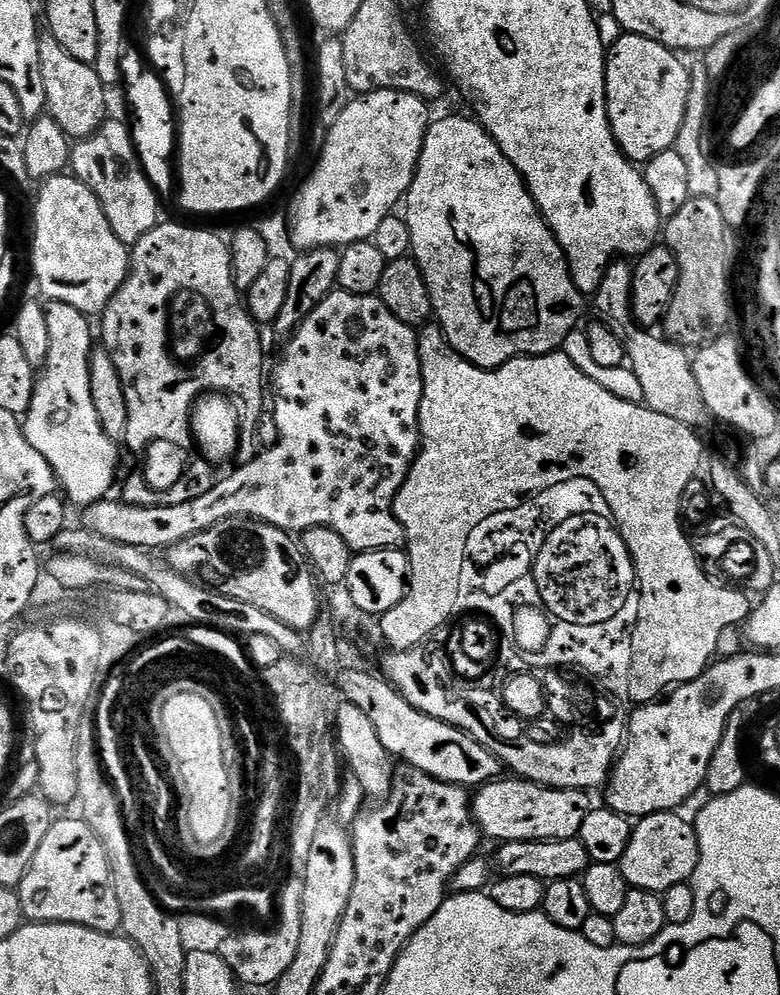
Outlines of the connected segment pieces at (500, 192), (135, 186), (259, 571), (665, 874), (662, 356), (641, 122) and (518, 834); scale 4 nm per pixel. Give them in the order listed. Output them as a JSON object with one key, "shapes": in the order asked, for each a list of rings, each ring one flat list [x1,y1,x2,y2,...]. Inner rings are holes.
{"shapes":[[[444,116,441,120,433,119,429,123,428,133,424,135,424,145,420,151,420,161,412,184,408,188,407,204,406,219,412,239,411,255,426,278,435,319,444,329,452,349,460,356,465,356,471,364,476,364,480,368,495,370,501,368,506,361,513,360,515,356,544,356,548,352,557,351,567,336,577,331,579,324,576,323,580,320,580,311,584,308,586,296,585,293,578,291,572,280,572,271,568,268,568,257,560,249,556,236,545,222,544,215,520,176,520,171,510,162,510,158,506,158,506,154,502,154,502,150,494,142,492,135,475,119,467,120,464,116]],[[105,119,95,134,79,141,72,150,71,175,76,176,98,196,109,219,110,228,123,244,134,246,150,230,162,222,160,216,161,193,150,182,140,165,136,143,132,140,132,129,120,120]],[[223,520,213,528,207,528,204,532,191,536,189,540,183,540,181,544,167,549,166,559,174,571,181,572,189,580,197,581,204,587,212,588,230,598,238,598,238,602,250,602,250,606,266,610,266,614,278,618,278,622,291,628,311,629,321,615,320,600,316,597,317,581,299,543,289,533,263,524,261,520]],[[679,811,655,812,643,817,633,827,626,854,620,859,620,869,632,888,662,894,670,886,687,884,700,861,700,847,691,819,683,820]],[[613,262,604,271,602,282,594,293,599,319,623,342,627,367,642,386,646,407,658,414,666,414,666,418,674,418,674,422,682,422,687,428,702,430,710,421,710,413,694,378,693,357,680,346,664,348,663,335,655,336,655,331,636,323,632,313,632,269,631,263]],[[621,35,618,43,611,45,606,56,606,98,608,99,608,117,614,138,624,155,637,166,643,166,658,154,675,145,678,130,682,130,682,118,686,114,686,102,690,94,689,65,679,60,673,49,654,42,645,36]],[[497,778,475,793,472,814,480,831,495,842,509,840,574,840,582,830,582,822,591,814,594,801,579,788,545,788,530,780]]]}

